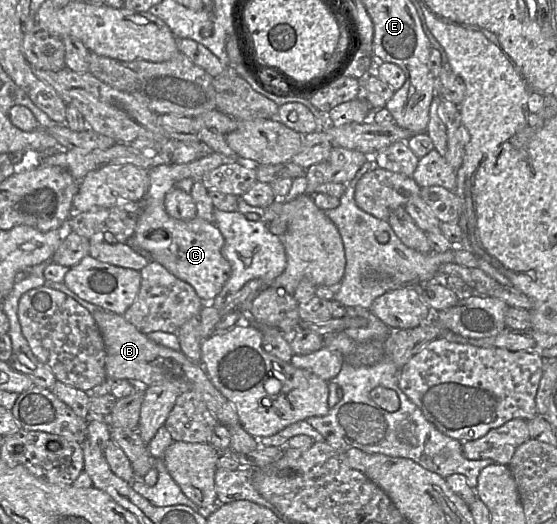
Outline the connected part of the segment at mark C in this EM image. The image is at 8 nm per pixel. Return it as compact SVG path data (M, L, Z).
M211 152L188 163L167 163L149 170L149 187L141 202L139 215L133 236L126 242L136 249L138 240L145 248L149 261L162 265L175 277L193 287L199 298L205 303L215 299L230 277L231 266L223 255L224 238L214 223L195 217L191 220L178 220L168 215L164 200L175 184L185 178L200 179L205 173L226 162L236 162L236 158L226 158Z

